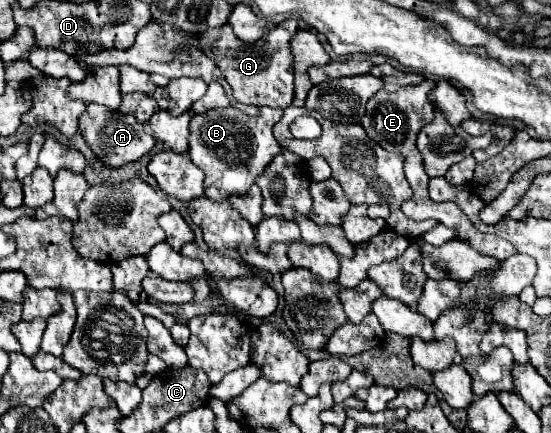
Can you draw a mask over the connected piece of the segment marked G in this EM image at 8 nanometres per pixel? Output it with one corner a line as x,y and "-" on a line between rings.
286,19
254,45
236,39
230,25
206,29
204,33
190,37
188,41
196,49
200,49
206,57
214,59
214,63
218,63
220,71
224,73
226,81
234,91
236,101
246,105
268,105
286,109
294,97
294,87
292,87
294,73
292,73
292,55
288,43
296,35
296,31
298,31
298,21

